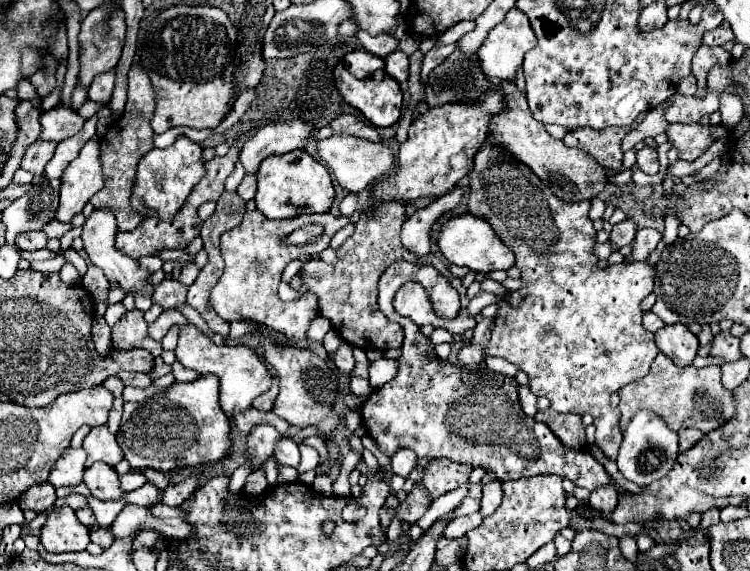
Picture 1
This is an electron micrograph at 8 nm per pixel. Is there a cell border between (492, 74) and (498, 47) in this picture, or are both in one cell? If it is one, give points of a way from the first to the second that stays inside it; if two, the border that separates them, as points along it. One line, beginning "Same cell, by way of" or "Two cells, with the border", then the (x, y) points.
Same cell, by way of (492, 60)

